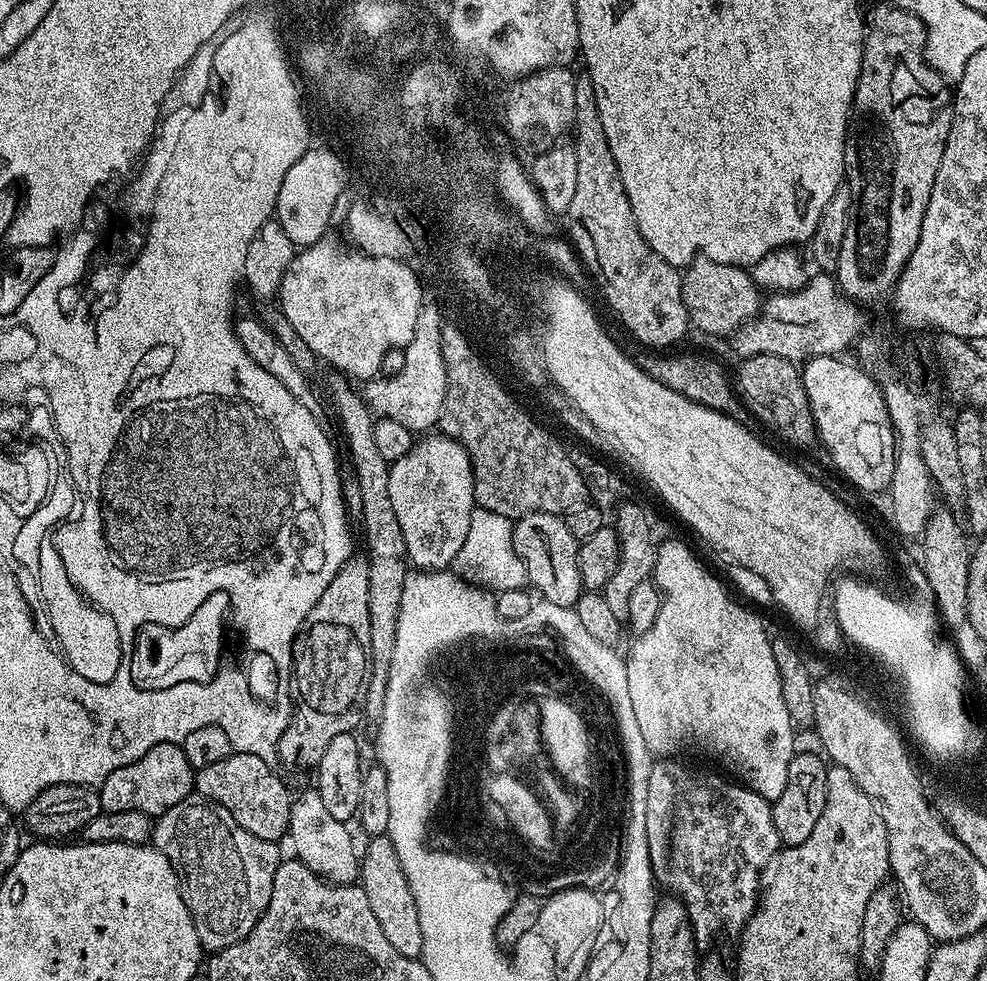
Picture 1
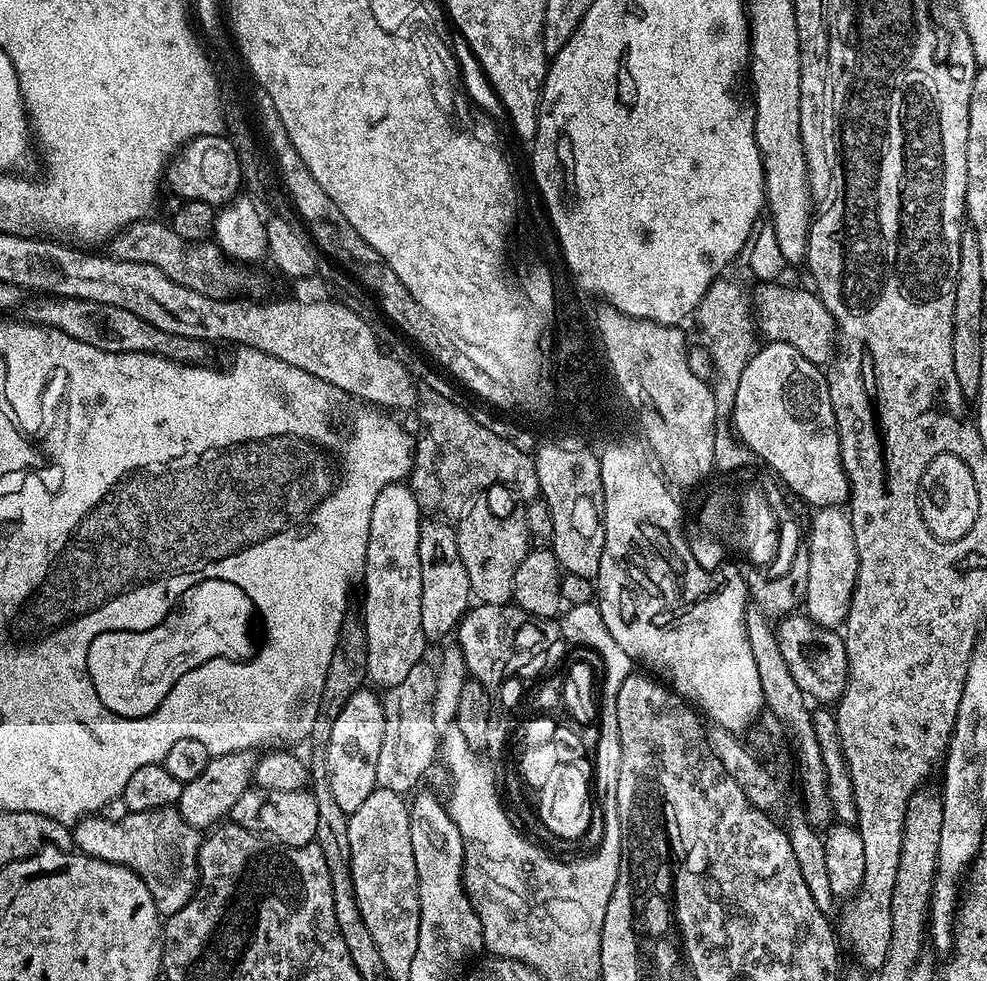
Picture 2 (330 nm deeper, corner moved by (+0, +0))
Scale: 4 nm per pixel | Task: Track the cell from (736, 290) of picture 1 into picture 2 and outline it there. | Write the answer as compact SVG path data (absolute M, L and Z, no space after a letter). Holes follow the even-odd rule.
M783 282L761 283L754 294L754 316L758 321L759 335L765 341L786 342L810 362L821 366L831 365L838 351L836 323L815 291L804 288L787 288Z

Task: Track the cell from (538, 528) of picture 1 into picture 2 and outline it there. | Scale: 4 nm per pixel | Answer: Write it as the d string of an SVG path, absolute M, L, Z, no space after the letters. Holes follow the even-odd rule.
M475 504L463 513L460 524L455 525L458 554L462 554L462 566L466 566L473 597L482 604L507 604L512 600L514 574L518 574L522 558L530 551L528 527L523 519L507 520L495 516L484 504Z

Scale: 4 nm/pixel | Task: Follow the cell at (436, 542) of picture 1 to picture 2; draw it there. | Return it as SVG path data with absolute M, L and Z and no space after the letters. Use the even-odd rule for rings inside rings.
M407 483L390 484L374 500L370 517L369 544L366 550L364 616L368 680L387 690L398 686L414 665L425 659L422 630L422 566L418 566L418 534L422 509Z

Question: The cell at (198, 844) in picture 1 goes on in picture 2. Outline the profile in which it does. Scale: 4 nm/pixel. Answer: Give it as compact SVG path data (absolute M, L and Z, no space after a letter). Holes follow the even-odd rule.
M175 807L129 812L122 822L106 822L106 818L99 814L85 814L72 828L75 851L126 866L138 874L138 878L146 882L146 890L150 890L150 898L154 898L154 906L164 918L182 910L196 892L200 879L198 854L201 839L201 829L187 824Z

